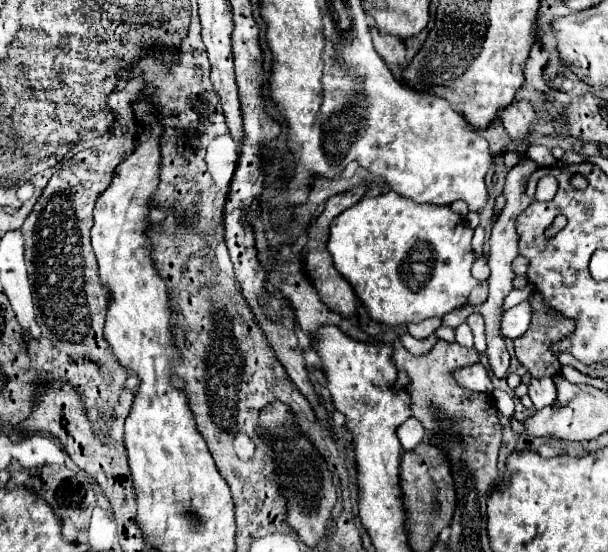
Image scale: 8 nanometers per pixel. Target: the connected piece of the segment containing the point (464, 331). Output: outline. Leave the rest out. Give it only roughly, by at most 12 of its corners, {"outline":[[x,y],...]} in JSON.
{"outline":[[466,322],[456,328],[456,342],[474,346],[472,330]]}

